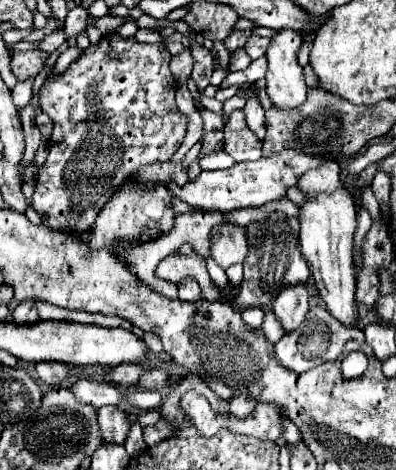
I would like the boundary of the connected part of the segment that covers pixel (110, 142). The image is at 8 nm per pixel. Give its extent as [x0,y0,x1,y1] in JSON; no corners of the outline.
[32,32,188,232]

